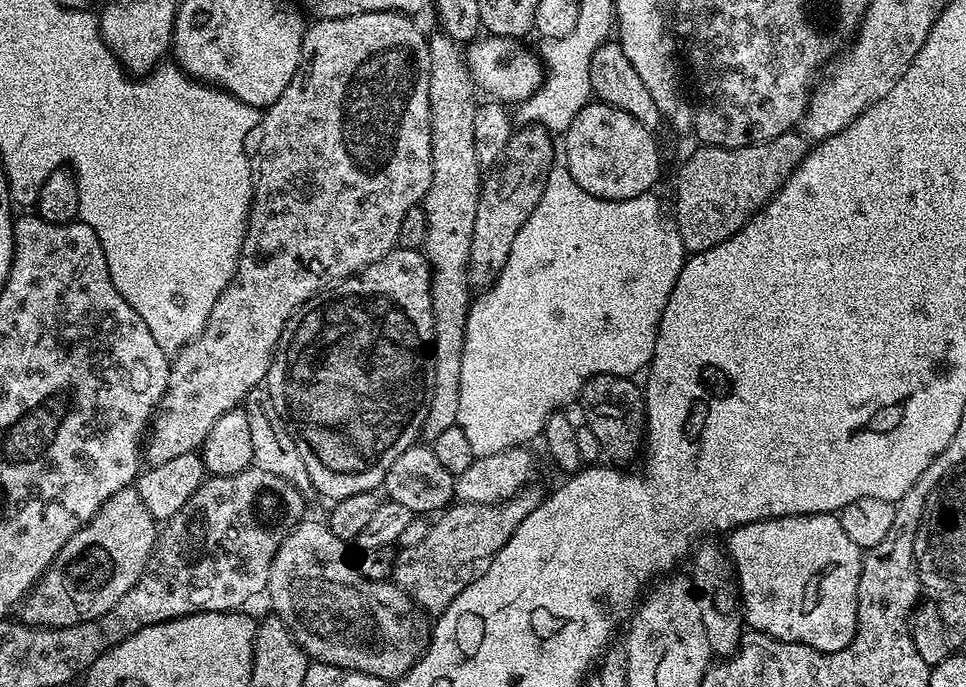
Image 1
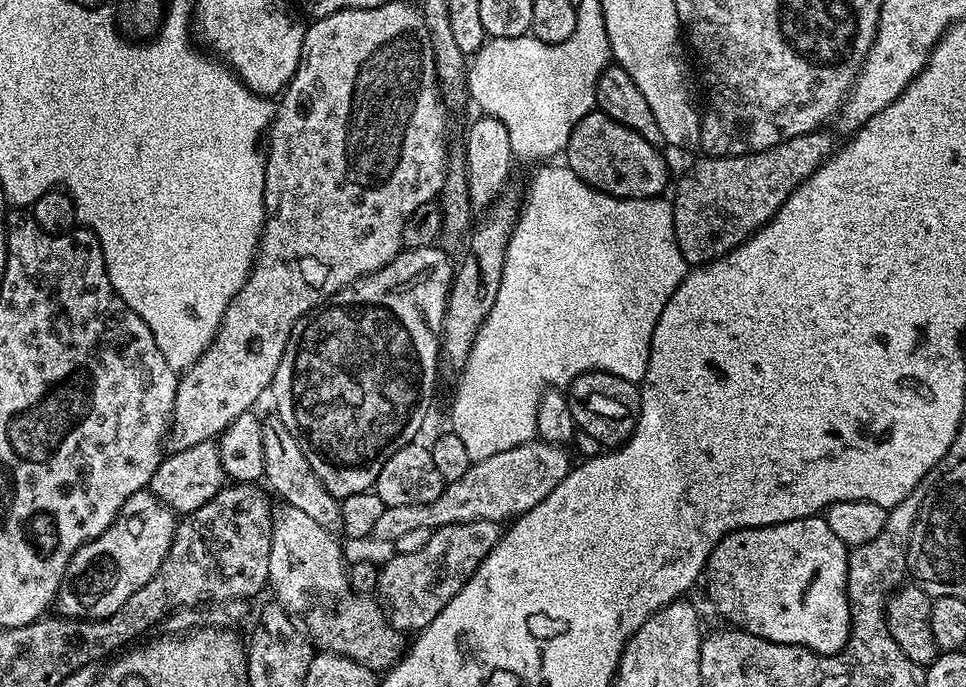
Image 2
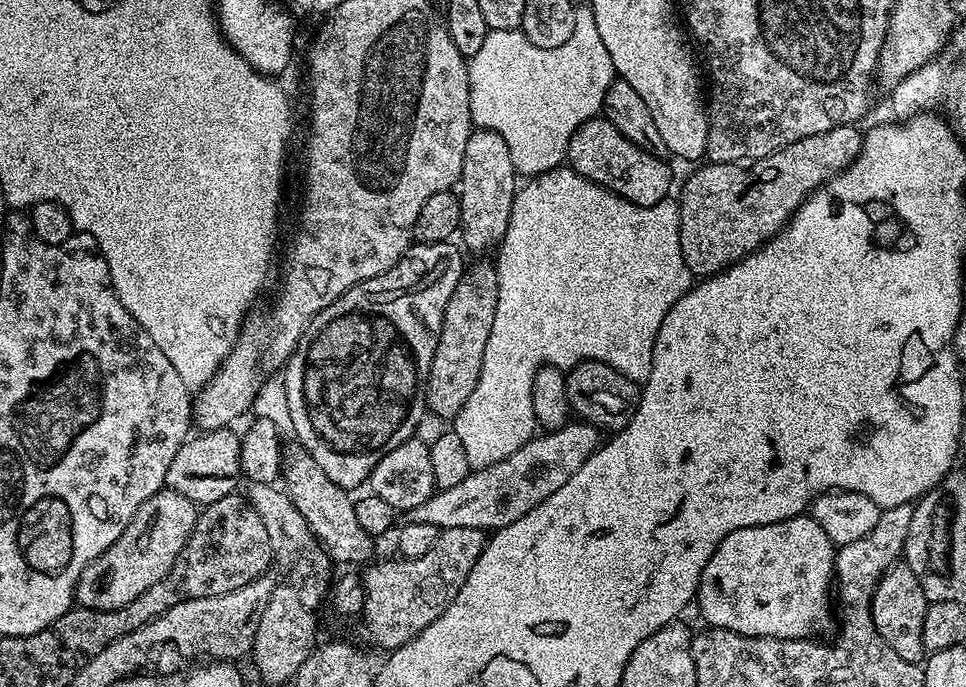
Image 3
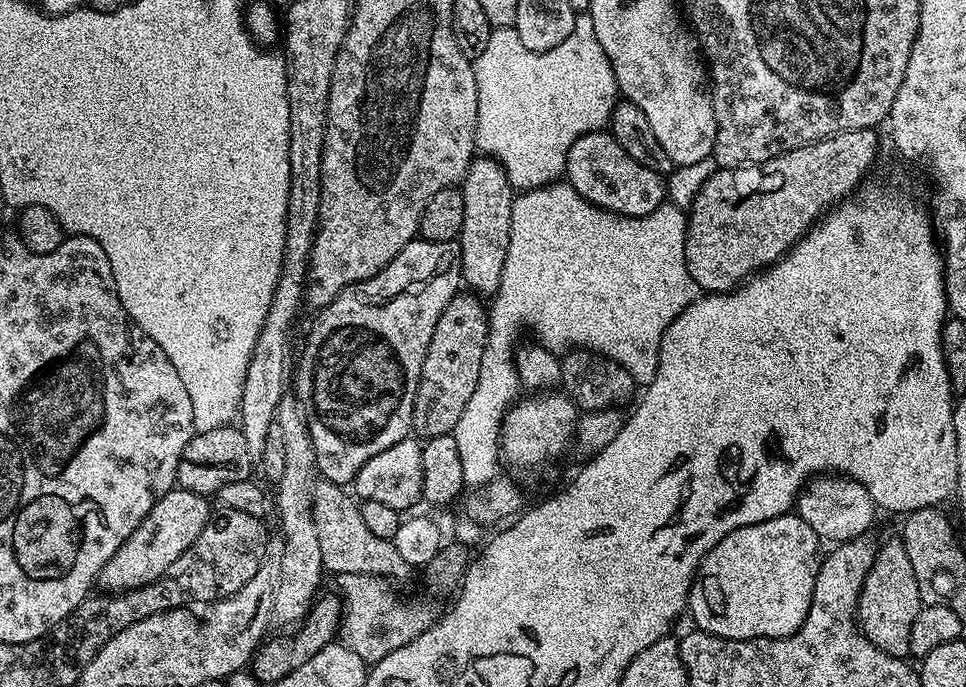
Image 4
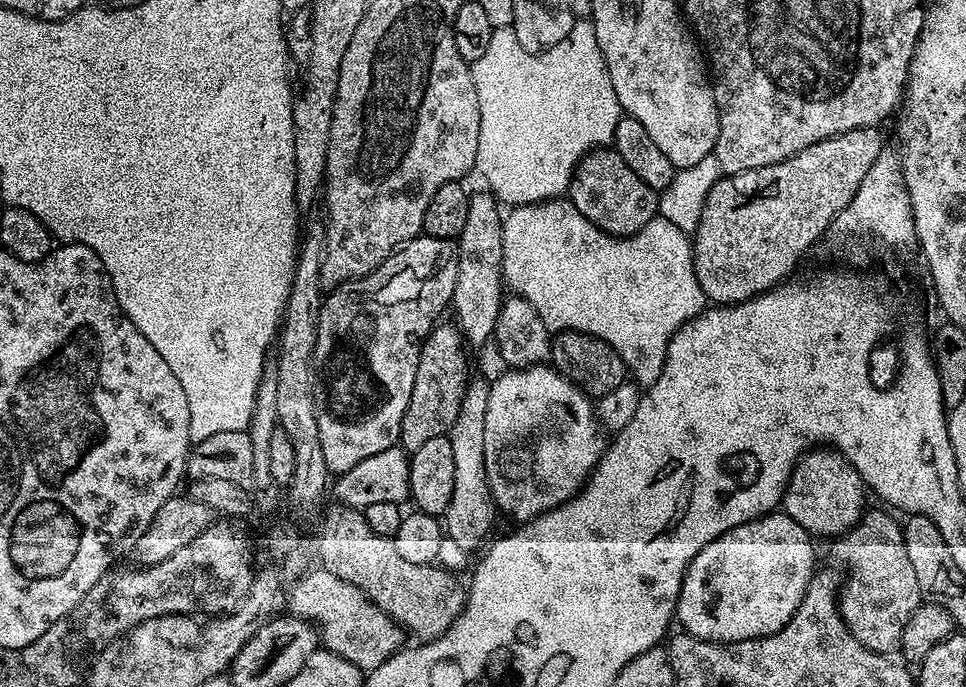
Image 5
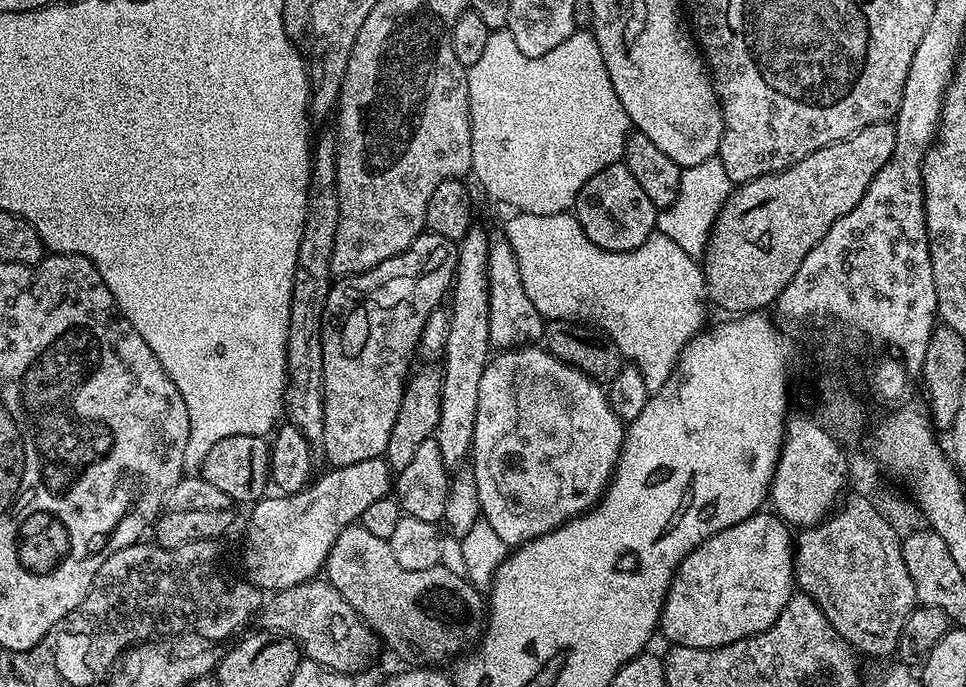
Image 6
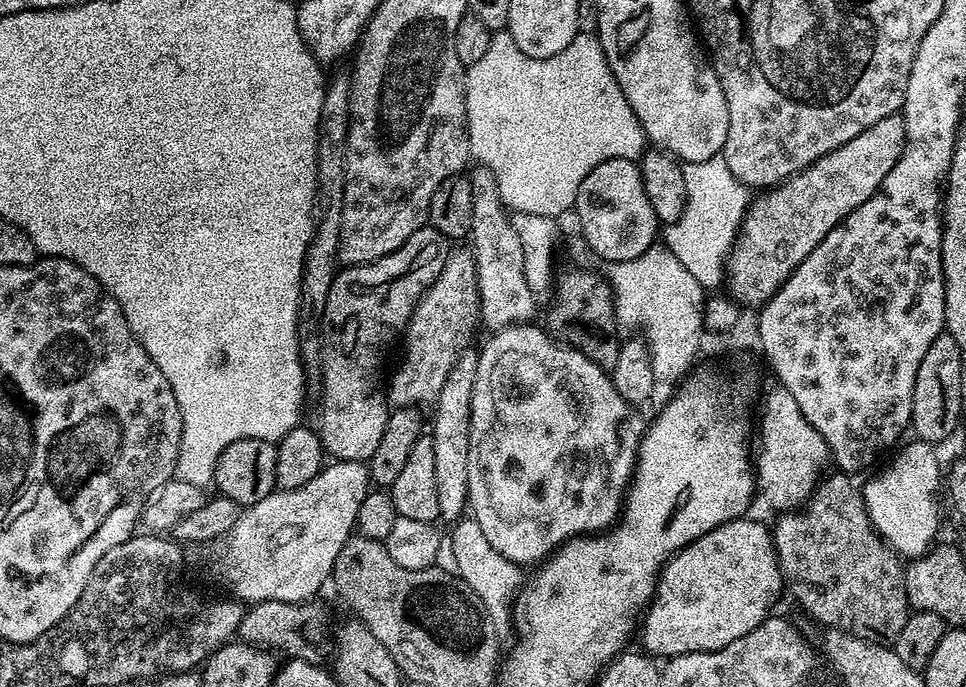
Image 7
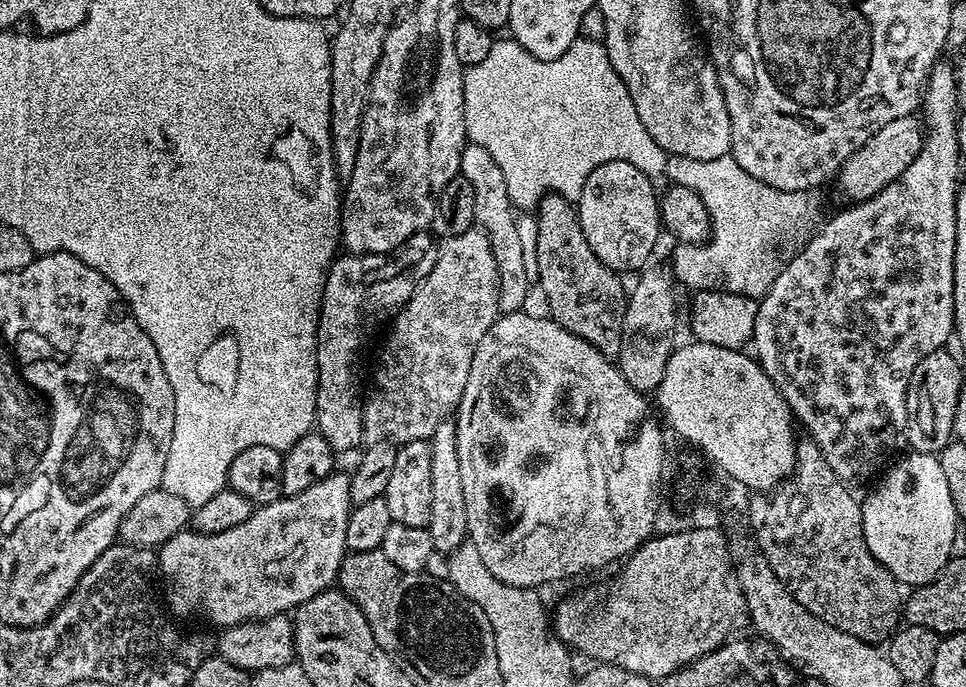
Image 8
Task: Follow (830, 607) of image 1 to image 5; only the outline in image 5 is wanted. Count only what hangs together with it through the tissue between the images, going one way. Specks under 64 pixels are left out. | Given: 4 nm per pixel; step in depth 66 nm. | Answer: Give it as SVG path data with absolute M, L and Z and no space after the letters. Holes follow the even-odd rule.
M773 510L767 516L759 516L757 520L746 522L742 526L735 528L733 532L719 536L719 538L707 544L697 554L694 562L690 562L690 566L684 572L682 590L678 594L678 602L676 603L675 619L680 624L679 627L687 632L689 636L697 636L699 640L719 640L721 644L762 638L763 636L769 636L778 630L782 630L782 626L786 626L786 622L790 622L790 618L794 618L794 614L806 594L806 586L811 582L814 569L817 567L817 565L815 566L816 548L812 544L815 544L813 537L808 535L807 530L802 526L798 526L798 522L794 522L794 518L790 518L782 510Z

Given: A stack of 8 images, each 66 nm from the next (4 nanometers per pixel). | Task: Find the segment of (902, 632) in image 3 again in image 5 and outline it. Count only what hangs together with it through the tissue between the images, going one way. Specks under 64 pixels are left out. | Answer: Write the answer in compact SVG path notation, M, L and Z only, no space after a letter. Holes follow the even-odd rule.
M869 507L849 532L833 539L831 544L833 554L846 567L852 568L848 576L846 572L838 593L838 615L862 646L892 654L899 649L902 630L906 630L906 622L910 622L910 614L914 614L922 597L910 554L906 554L901 521L896 521L891 511L880 508Z

